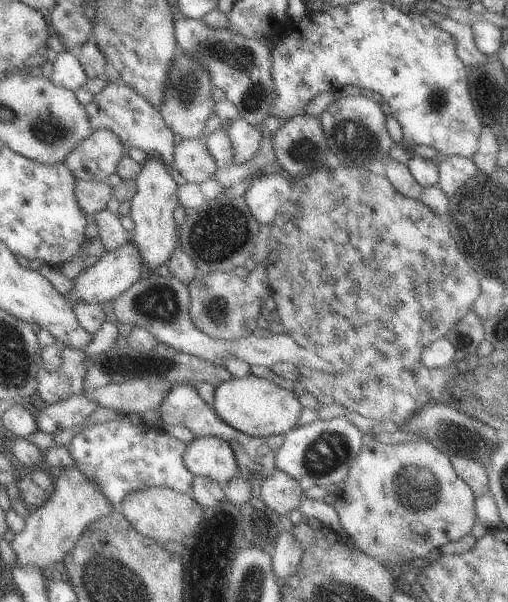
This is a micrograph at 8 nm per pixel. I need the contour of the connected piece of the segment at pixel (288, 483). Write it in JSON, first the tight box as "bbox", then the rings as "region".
{"bbox":[261,469,304,517],"region":[[[279,469],[274,470],[262,482],[261,499],[279,516],[288,517],[291,511],[298,510],[304,498],[304,491],[299,483]]]}

